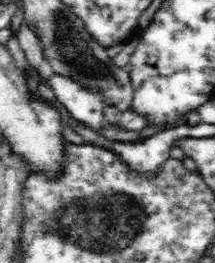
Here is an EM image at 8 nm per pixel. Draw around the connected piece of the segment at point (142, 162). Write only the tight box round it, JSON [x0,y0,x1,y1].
[70,116,180,175]

